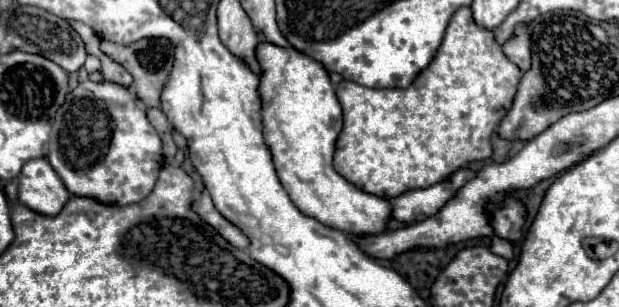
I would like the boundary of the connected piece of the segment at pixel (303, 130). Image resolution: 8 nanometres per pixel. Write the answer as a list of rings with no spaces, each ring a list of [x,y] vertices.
[[[265,41],[257,47],[257,59],[263,69],[259,95],[263,103],[265,143],[271,149],[281,185],[295,207],[319,223],[345,233],[377,235],[387,231],[391,221],[389,201],[357,189],[333,169],[335,139],[341,133],[343,119],[341,105],[323,65],[293,47],[283,49]]]

